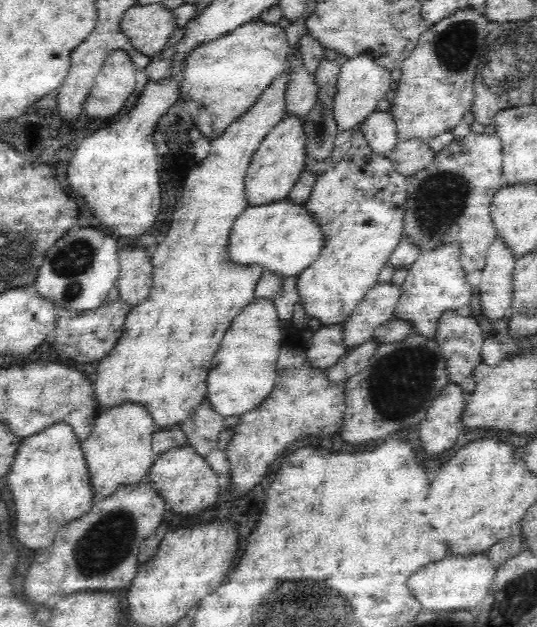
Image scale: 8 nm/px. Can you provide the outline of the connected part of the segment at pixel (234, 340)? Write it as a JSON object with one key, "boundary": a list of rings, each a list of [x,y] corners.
{"boundary":[[[255,298],[232,322],[218,354],[216,368],[208,374],[208,398],[212,408],[224,418],[254,410],[270,394],[276,380],[276,360],[282,344],[281,320],[270,299]]]}

